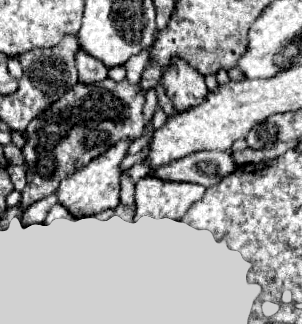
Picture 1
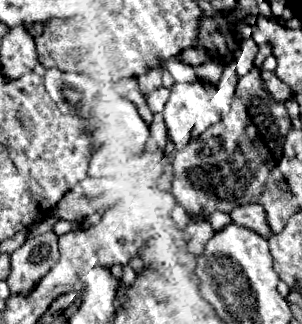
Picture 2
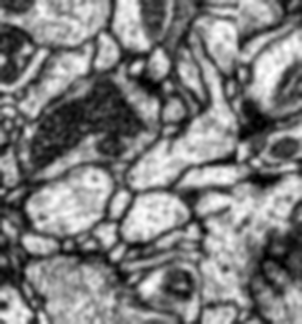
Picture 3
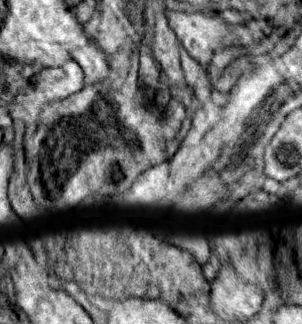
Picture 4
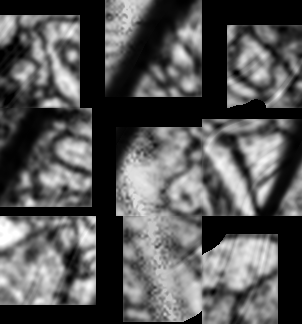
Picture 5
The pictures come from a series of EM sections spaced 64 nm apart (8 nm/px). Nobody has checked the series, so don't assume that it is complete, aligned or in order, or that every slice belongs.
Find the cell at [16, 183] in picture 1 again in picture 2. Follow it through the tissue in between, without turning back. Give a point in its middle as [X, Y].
[280, 92]

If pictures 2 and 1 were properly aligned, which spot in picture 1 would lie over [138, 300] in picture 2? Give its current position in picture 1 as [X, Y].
[220, 36]

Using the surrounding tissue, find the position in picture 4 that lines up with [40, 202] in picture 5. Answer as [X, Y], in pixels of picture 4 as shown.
[220, 28]

